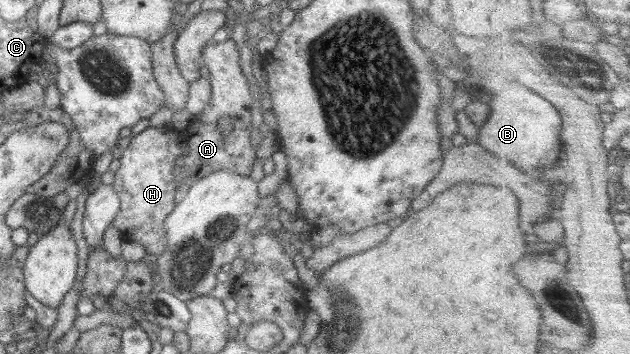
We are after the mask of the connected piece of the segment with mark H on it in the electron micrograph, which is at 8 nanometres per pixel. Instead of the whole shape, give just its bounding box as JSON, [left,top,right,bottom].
[111,125,184,257]

